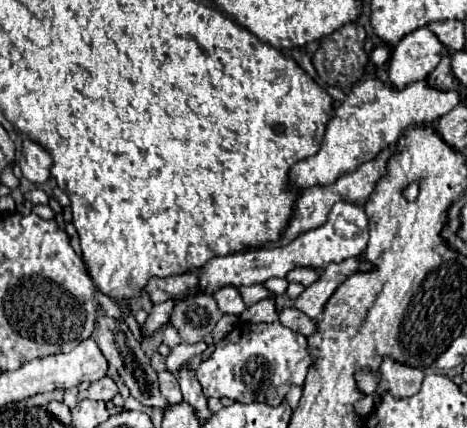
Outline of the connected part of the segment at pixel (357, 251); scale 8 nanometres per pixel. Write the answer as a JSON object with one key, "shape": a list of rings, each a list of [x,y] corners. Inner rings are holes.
{"shape":[[[337,201],[333,205],[325,225],[299,235],[289,245],[281,245],[275,249],[257,249],[257,251],[247,251],[247,253],[233,253],[233,255],[225,255],[225,257],[213,257],[205,267],[201,267],[199,291],[205,295],[213,295],[217,289],[221,289],[225,285],[239,287],[239,285],[265,283],[271,277],[285,277],[293,267],[321,267],[321,269],[325,269],[329,263],[339,263],[339,261],[345,261],[349,257],[361,255],[367,247],[367,231],[369,229],[367,229],[367,217],[365,217],[363,207],[347,203],[347,201]],[[339,217],[345,219],[347,223],[355,225],[359,229],[359,233],[351,235],[351,237],[337,233],[339,229],[335,227],[335,221]]]}

